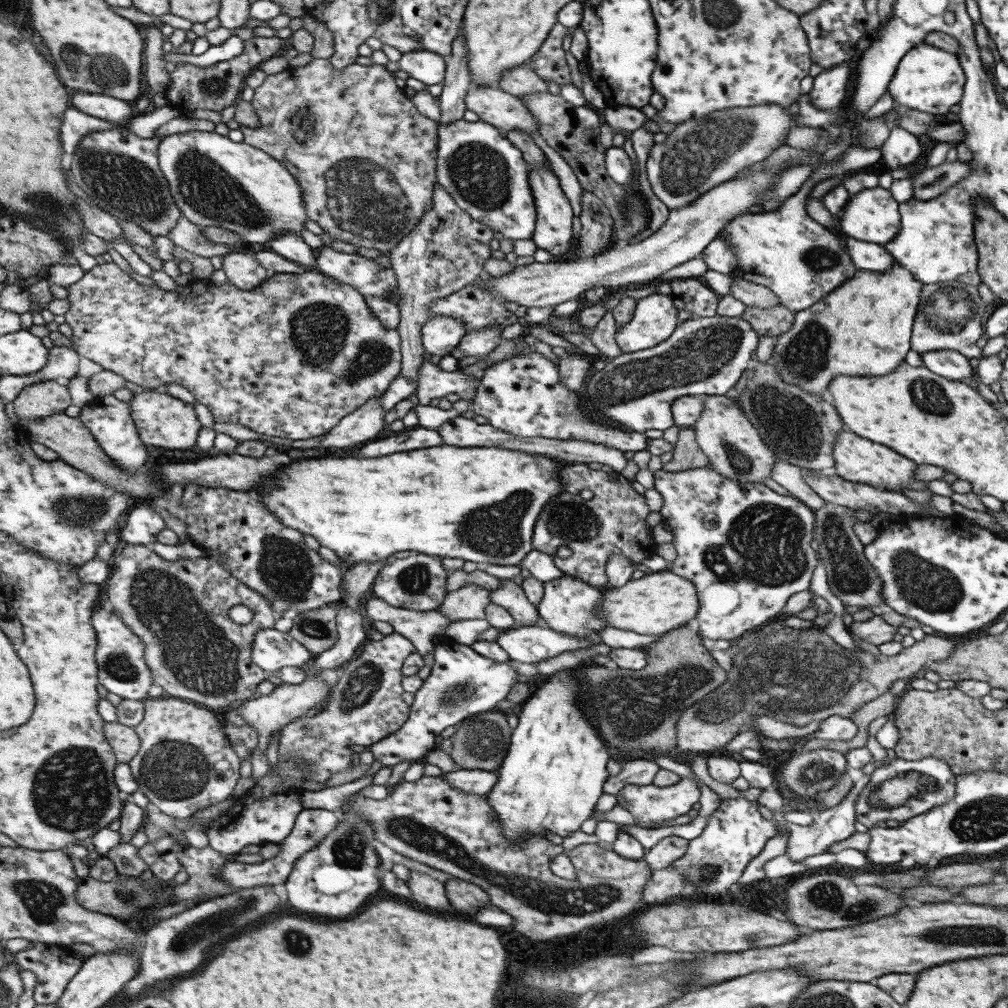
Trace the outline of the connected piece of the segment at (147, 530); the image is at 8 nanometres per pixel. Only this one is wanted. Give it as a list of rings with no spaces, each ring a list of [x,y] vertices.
[[[153,500],[132,501],[127,510],[127,522],[117,534],[121,545],[142,544],[151,546],[157,532],[165,529],[161,516],[148,503]]]

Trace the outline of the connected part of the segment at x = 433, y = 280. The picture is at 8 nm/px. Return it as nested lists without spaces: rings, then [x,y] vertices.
[[[436,182],[430,210],[425,212],[420,218],[419,224],[410,230],[387,254],[397,283],[398,300],[396,305],[398,306],[399,324],[396,326],[396,331],[400,336],[400,373],[411,382],[416,384],[417,371],[423,360],[423,354],[425,354],[420,330],[425,321],[432,317],[430,304],[436,298],[453,294],[456,290],[482,276],[482,262],[490,258],[489,240],[492,239],[492,236],[493,231],[488,226],[473,220],[465,211],[461,210],[449,194],[443,190],[443,187]]]

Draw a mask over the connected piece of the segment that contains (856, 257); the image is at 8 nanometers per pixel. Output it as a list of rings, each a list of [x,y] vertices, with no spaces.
[[[846,236],[845,249],[847,249],[851,262],[861,270],[883,272],[896,264],[894,258],[879,245]]]

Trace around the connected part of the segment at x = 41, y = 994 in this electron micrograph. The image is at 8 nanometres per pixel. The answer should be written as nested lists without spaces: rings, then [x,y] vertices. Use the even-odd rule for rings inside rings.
[[[39,942],[9,957],[21,971],[29,970],[35,975],[37,984],[32,995],[35,1006],[57,1002],[70,978],[83,964],[70,954],[68,946]]]

